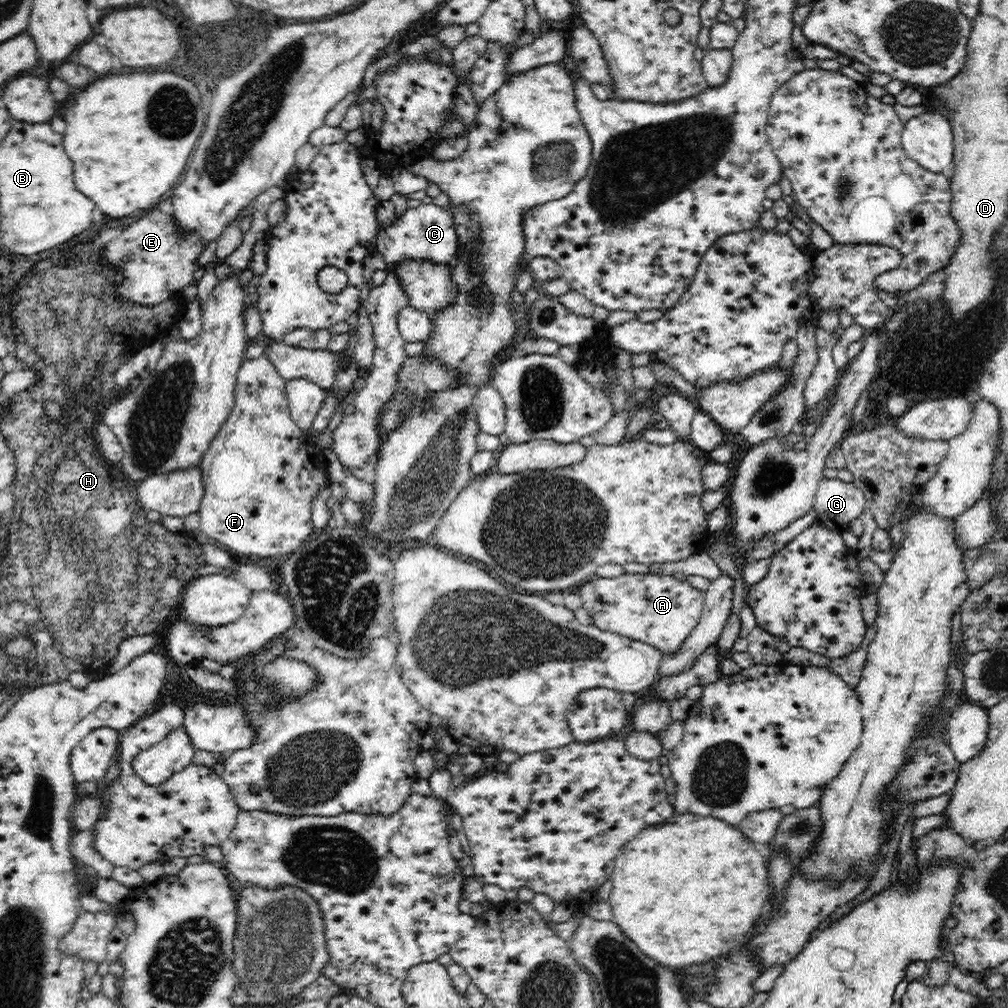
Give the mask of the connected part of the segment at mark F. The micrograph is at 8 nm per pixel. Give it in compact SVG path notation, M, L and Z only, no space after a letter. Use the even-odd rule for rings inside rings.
M262 354L258 358L245 359L240 365L237 372L237 381L235 386L235 406L228 418L224 420L224 424L220 426L220 430L214 434L214 440L208 447L208 450L203 454L201 460L201 471L203 474L203 481L205 486L204 496L200 501L200 508L197 513L200 515L200 528L202 532L214 538L214 540L224 544L233 552L233 554L240 554L241 556L286 556L290 552L294 552L304 540L310 538L310 534L314 532L314 525L310 518L310 508L312 508L312 498L316 498L316 494L326 487L328 479L326 479L326 457L324 452L314 443L310 432L303 431L292 420L288 402L286 398L287 380L284 380L274 363L268 358L267 354Z

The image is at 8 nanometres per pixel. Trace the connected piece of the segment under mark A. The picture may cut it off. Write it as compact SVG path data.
M624 573L616 578L595 577L580 585L576 592L583 601L583 608L588 611L594 625L602 631L620 634L629 639L644 642L661 651L663 656L674 656L684 646L688 635L698 626L704 612L706 594L696 590L688 581L681 581L674 576L659 574Z

